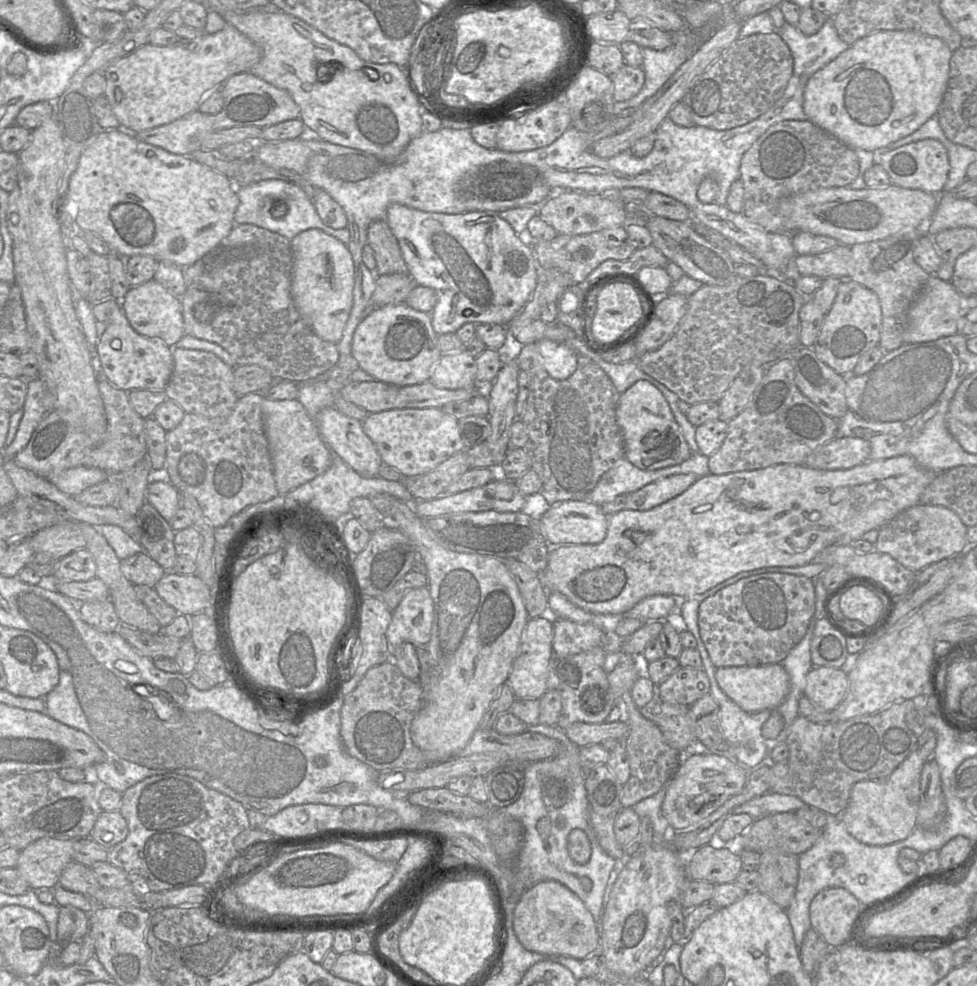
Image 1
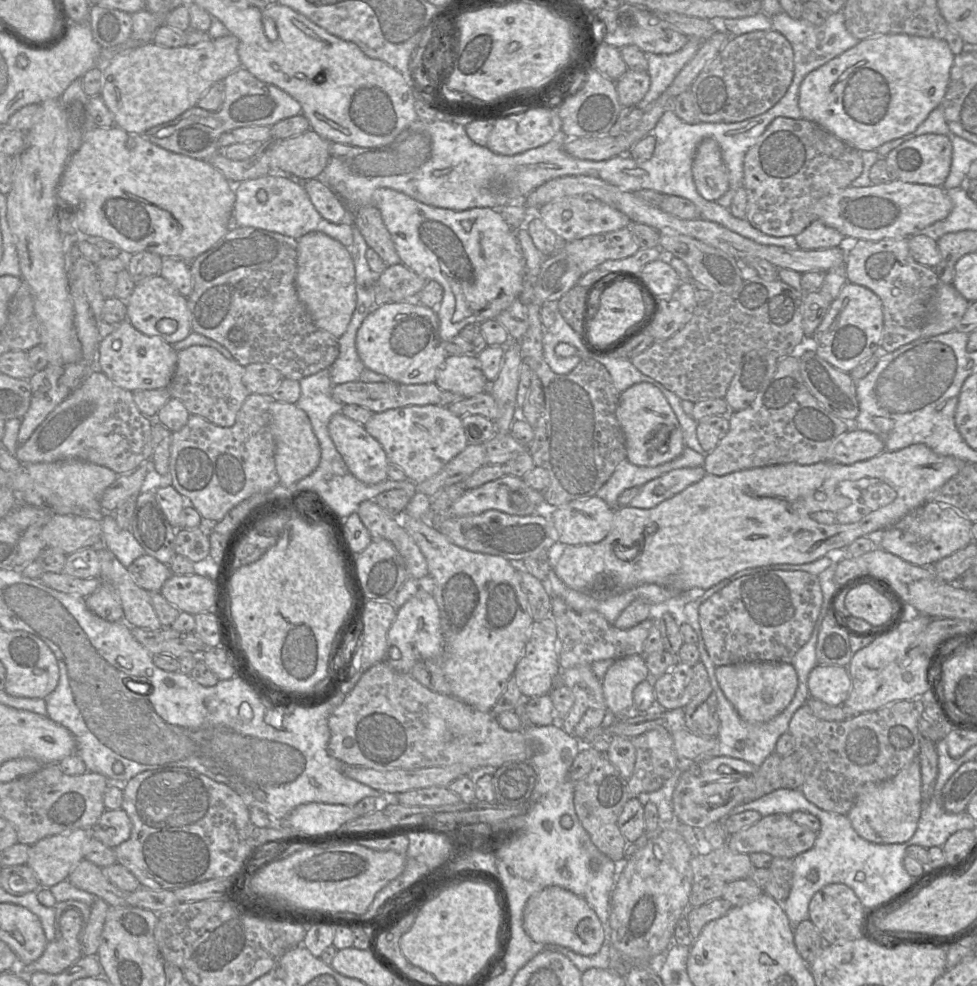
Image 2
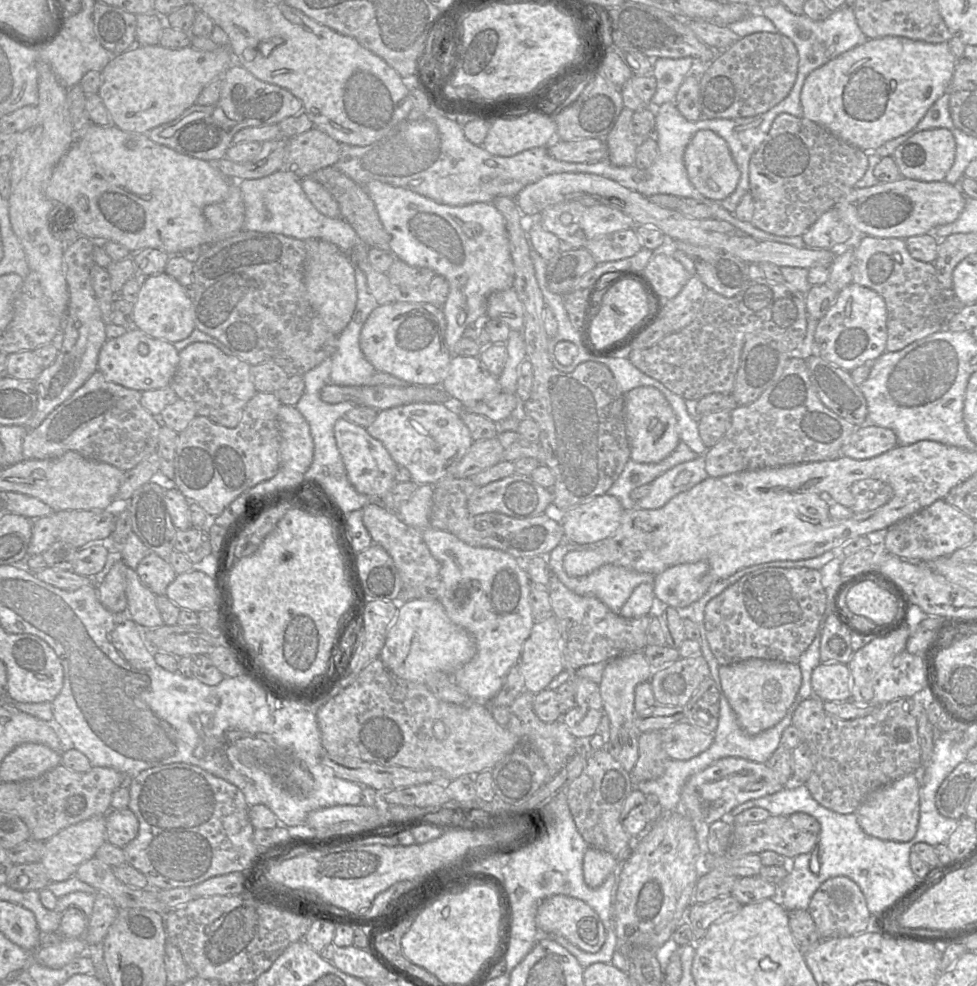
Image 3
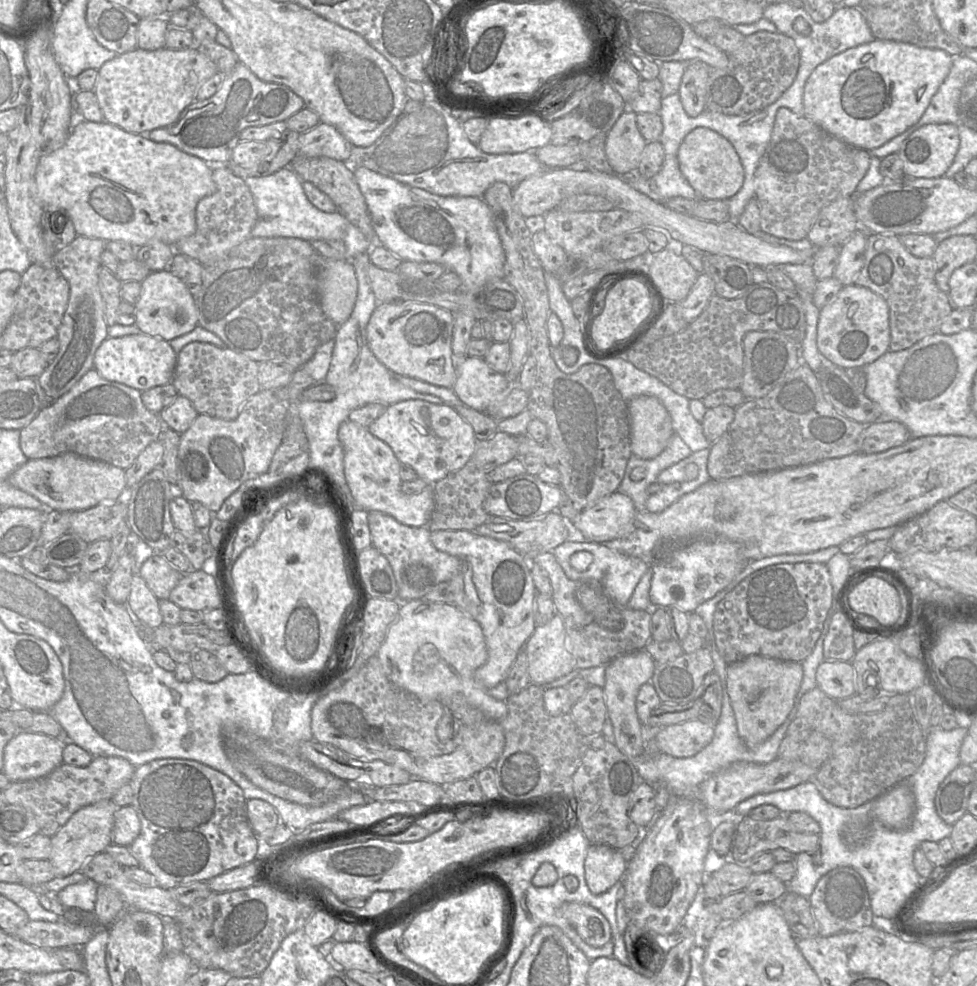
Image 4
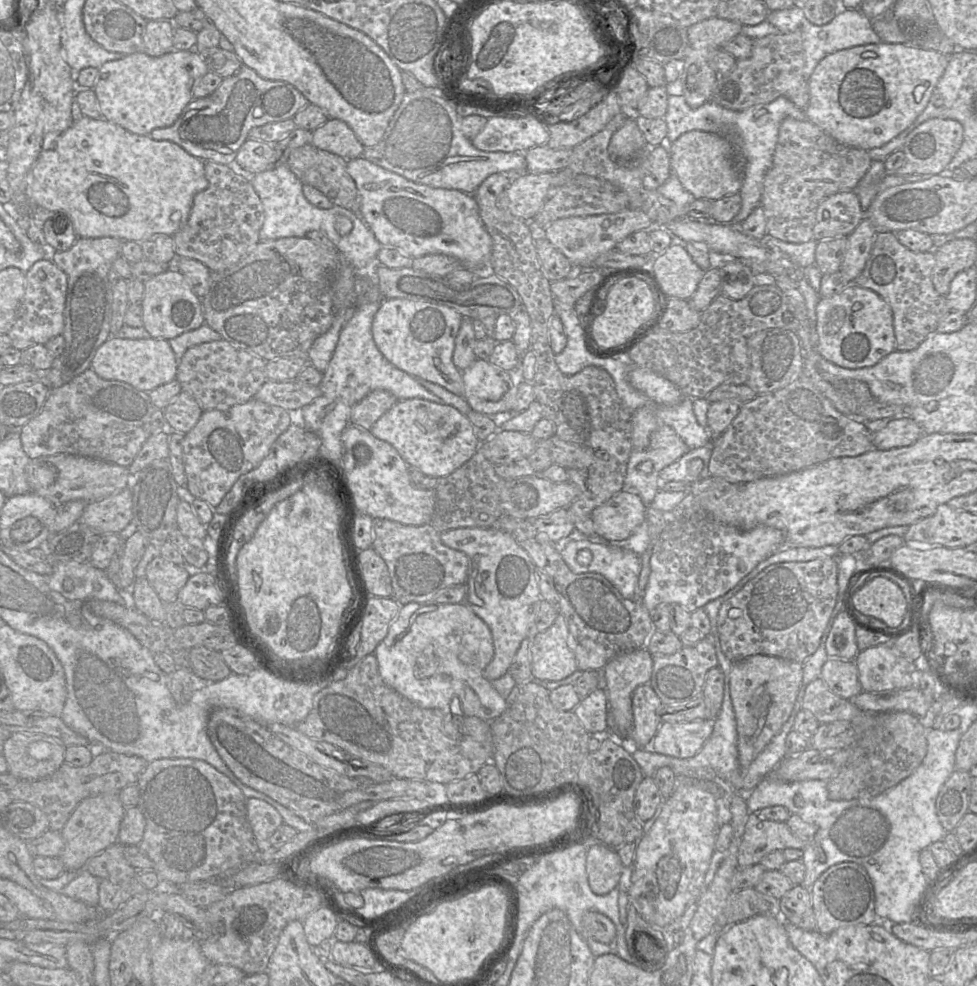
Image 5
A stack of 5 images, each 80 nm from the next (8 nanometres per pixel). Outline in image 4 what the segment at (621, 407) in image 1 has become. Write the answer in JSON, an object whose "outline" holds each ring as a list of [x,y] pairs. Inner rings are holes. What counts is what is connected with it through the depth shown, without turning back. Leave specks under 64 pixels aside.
{"outline":[[[648,395],[632,398],[627,406],[632,454],[642,459],[656,457],[674,434],[668,411],[657,397]]]}

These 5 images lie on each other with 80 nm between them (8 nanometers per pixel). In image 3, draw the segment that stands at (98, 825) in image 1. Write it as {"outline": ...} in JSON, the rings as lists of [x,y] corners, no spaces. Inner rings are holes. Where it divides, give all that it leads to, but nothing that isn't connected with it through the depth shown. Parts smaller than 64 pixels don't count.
{"outline":[[[129,809],[111,810],[105,815],[106,841],[123,848],[138,834],[139,822]]]}

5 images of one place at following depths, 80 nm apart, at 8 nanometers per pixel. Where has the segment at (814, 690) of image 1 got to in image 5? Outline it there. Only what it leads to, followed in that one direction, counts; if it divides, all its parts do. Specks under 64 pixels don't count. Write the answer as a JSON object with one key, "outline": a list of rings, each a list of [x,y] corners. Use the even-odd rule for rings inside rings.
{"outline":[[[829,657],[822,667],[821,678],[834,694],[845,699],[853,698],[863,691],[853,659]]]}

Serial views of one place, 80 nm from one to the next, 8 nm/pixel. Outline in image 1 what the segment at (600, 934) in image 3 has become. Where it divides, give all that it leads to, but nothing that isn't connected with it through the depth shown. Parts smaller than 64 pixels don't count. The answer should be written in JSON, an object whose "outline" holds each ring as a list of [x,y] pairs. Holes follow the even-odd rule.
{"outline":[[[551,879],[523,892],[513,911],[513,929],[525,949],[543,955],[584,959],[600,946],[596,922],[582,900],[565,885]]]}

